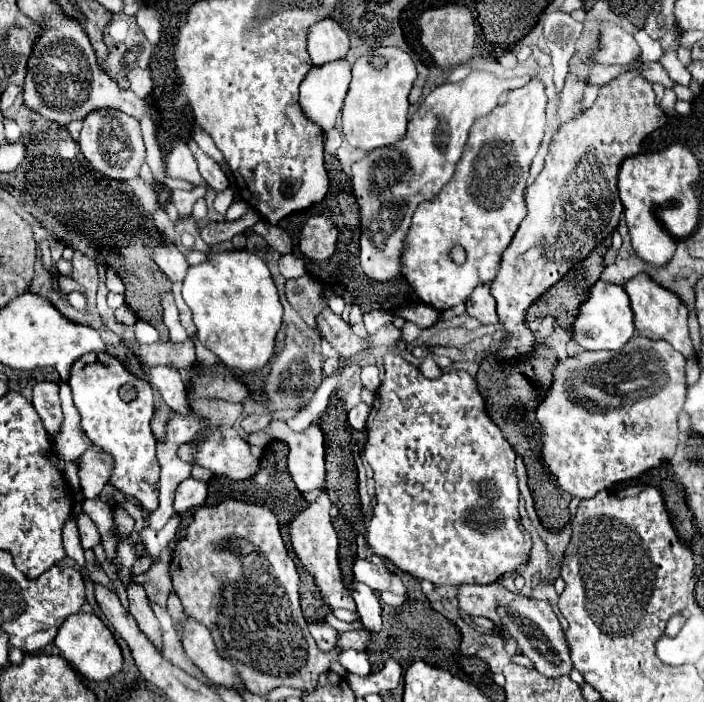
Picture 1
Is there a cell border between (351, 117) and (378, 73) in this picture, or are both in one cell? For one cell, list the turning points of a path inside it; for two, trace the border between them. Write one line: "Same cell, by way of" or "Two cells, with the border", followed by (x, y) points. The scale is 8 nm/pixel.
Same cell, by way of (365, 97)

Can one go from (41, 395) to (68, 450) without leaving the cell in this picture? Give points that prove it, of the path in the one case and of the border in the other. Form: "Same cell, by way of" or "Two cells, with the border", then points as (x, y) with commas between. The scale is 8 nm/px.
Two cells, with the border (51, 436), (58, 435), (58, 432), (60, 432), (62, 424), (64, 423), (64, 413), (61, 407), (61, 400), (59, 397), (58, 380)

